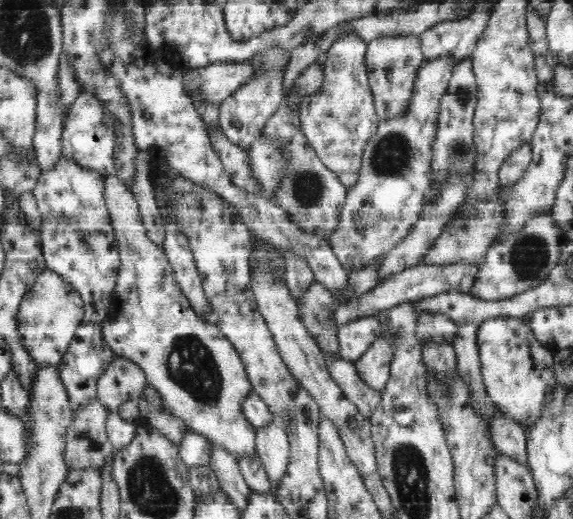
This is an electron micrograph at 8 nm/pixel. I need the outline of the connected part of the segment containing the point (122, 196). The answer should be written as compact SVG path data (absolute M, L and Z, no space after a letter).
M115 173L112 176L105 176L103 183L105 184L105 205L107 206L107 210L109 211L111 217L110 223L112 224L113 234L115 235L119 247L120 259L118 281L116 281L116 287L114 287L112 304L109 306L108 315L106 315L105 319L100 324L105 343L110 346L110 349L115 353L115 355L123 357L123 359L128 361L133 361L142 368L149 385L161 394L164 408L166 408L166 410L170 410L170 413L174 414L174 416L181 418L190 431L196 432L203 437L208 438L212 444L220 445L222 448L226 449L226 451L232 453L232 455L234 455L237 459L252 457L252 455L256 454L256 430L247 421L247 418L243 413L243 404L253 393L253 387L250 383L239 353L234 349L234 346L230 343L230 341L226 339L226 336L223 335L221 329L216 323L206 323L204 319L200 318L197 313L191 309L190 302L186 299L186 297L184 297L184 294L177 286L175 275L173 269L171 268L168 256L166 255L165 249L163 246L156 247L156 244L146 235L146 230L139 212L138 204L135 201L134 195L131 193L130 189L128 189L128 186L120 180Z

